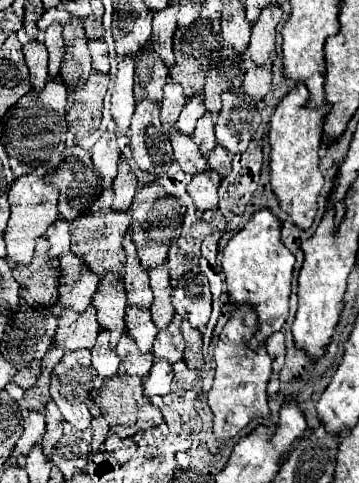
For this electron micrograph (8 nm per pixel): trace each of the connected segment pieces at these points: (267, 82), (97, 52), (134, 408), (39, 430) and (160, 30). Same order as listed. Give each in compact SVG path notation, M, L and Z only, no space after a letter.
M252 66L242 80L242 92L254 100L264 100L272 90L272 74L264 66Z
M92 40L92 42L88 42L88 48L90 48L90 54L92 54L92 68L98 70L98 72L108 74L110 64L108 64L108 46L106 46L106 42L104 40Z
M118 372L118 376L112 376L108 380L102 380L94 404L100 408L102 416L108 420L110 432L114 432L118 438L128 438L138 432L144 432L156 424L162 422L162 414L158 408L150 404L150 400L142 394L142 380L138 376L128 376L124 372Z
M28 412L24 418L24 434L20 436L14 452L26 456L34 444L40 442L44 434L44 414L42 412Z
M170 4L166 10L154 14L154 28L152 28L152 46L160 54L166 66L174 66L174 52L172 52L172 38L176 32L176 14L178 6Z

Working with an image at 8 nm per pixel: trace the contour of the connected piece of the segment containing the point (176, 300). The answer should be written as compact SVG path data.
M202 274L174 286L172 306L174 312L188 320L194 328L206 326L212 312L212 294L208 288L208 278Z

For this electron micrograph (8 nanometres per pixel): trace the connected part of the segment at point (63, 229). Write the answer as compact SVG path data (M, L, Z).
M58 218L48 230L46 230L46 240L50 244L48 256L50 258L60 258L64 252L70 250L70 230L68 222L64 218Z

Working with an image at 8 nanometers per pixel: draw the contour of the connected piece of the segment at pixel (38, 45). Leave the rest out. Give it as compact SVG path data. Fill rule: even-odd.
M32 40L24 46L26 66L30 70L30 82L34 90L42 90L48 80L48 52L42 40Z

